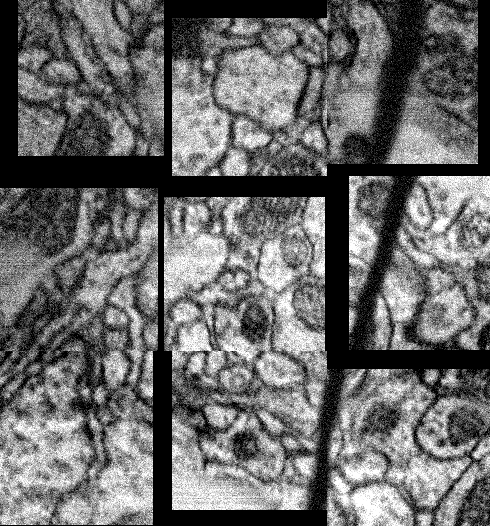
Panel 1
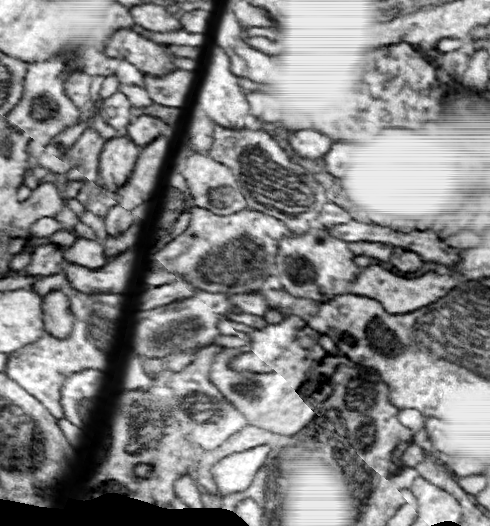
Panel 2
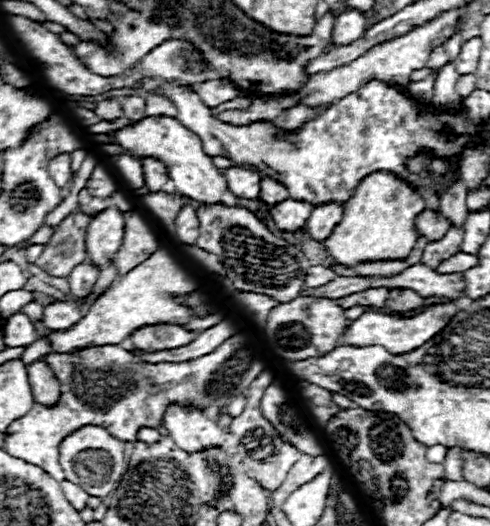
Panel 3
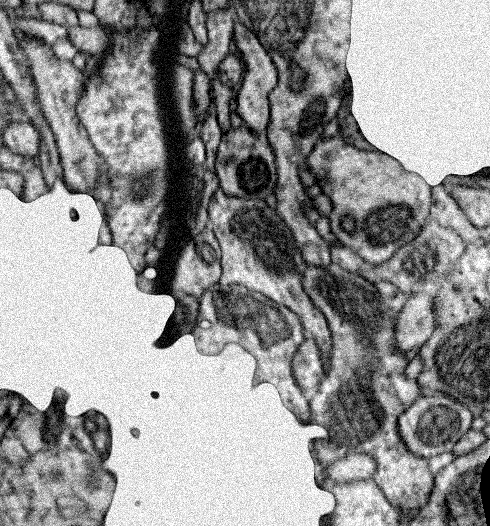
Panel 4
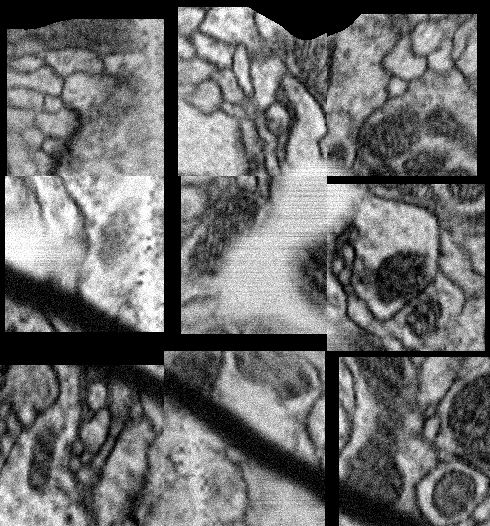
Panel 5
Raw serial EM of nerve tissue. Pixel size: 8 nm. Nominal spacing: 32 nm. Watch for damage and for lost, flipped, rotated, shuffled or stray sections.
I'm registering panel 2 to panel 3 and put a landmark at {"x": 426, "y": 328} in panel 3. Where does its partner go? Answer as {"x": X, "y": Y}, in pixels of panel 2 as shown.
{"x": 421, "y": 296}

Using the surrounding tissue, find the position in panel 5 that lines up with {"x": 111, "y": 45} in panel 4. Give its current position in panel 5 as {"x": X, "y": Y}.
{"x": 81, "y": 128}

